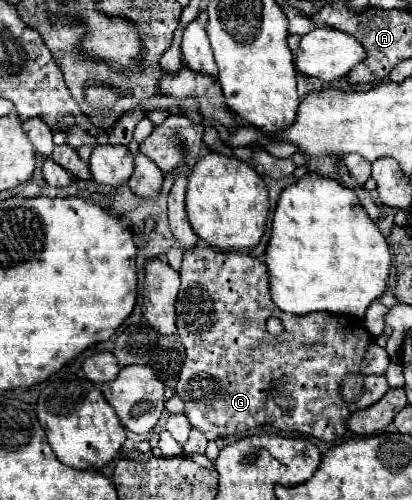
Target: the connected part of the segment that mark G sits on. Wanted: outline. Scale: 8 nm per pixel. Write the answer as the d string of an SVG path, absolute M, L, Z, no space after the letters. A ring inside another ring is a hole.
M200 245L184 253L180 269L180 293L176 303L178 337L184 345L184 367L178 377L176 393L186 403L186 417L194 429L200 429L208 441L234 435L244 429L272 425L280 431L296 431L304 437L336 441L346 433L346 421L356 409L374 405L388 389L386 377L370 375L364 379L364 395L358 403L346 403L340 395L340 383L348 373L358 373L368 345L374 341L364 321L358 317L338 317L332 313L312 313L310 317L290 317L278 309L270 297L268 267L248 253L220 253ZM276 315L284 323L284 333L270 339L266 319Z

